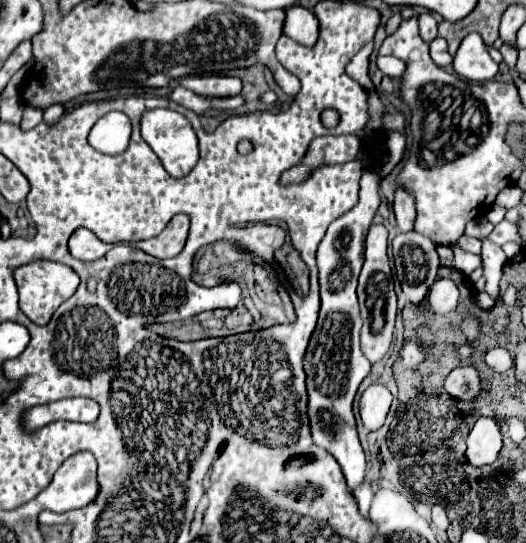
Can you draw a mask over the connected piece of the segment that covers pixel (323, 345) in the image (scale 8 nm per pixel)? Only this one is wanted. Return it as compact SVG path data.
M365 169L361 177L359 203L341 219L329 225L317 249L321 311L319 311L317 327L311 335L311 341L305 353L309 419L311 419L313 441L337 459L347 479L347 485L351 489L361 485L365 477L365 455L357 437L351 405L353 405L353 397L359 383L369 375L369 369L371 369L371 363L361 353L361 347L359 347L361 315L359 315L355 289L357 289L357 277L363 265L365 231L369 229L379 203L381 203L379 175L375 169Z

